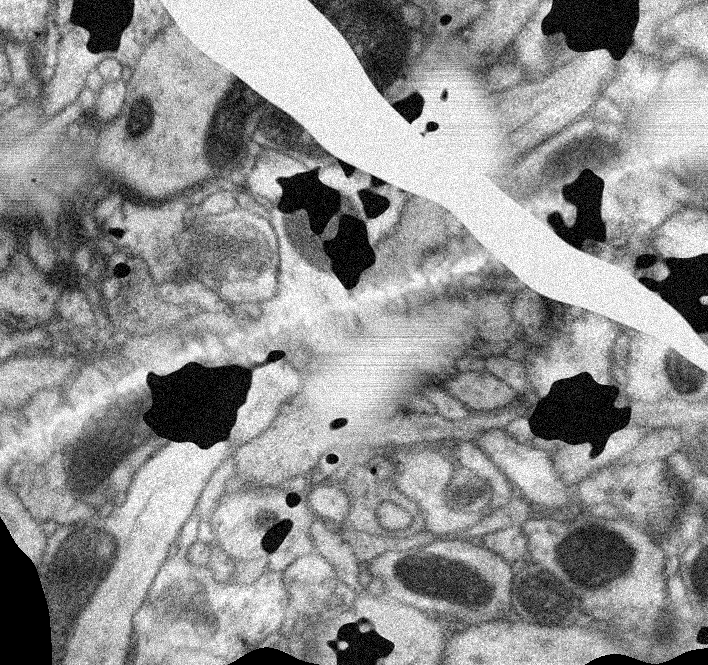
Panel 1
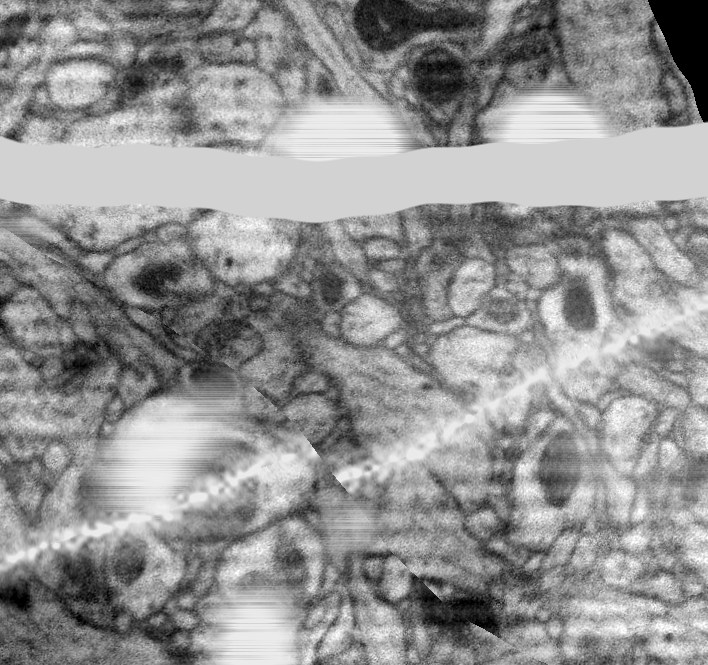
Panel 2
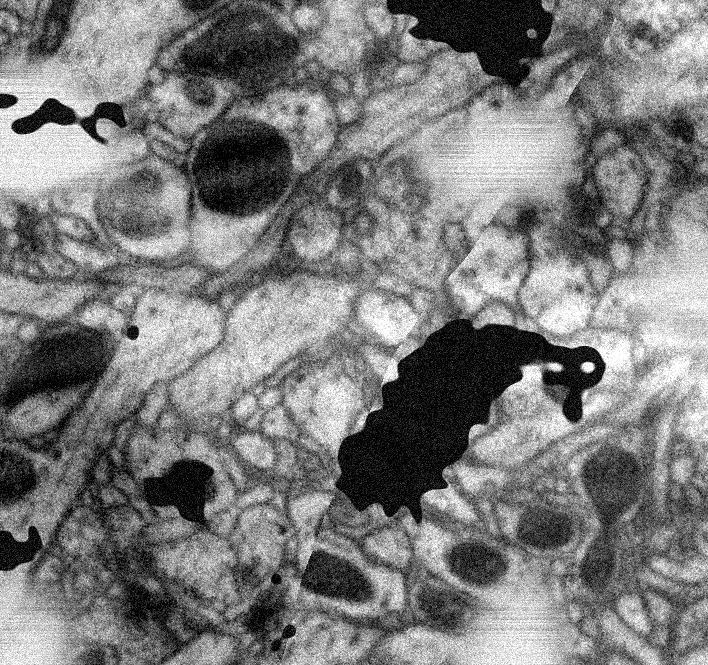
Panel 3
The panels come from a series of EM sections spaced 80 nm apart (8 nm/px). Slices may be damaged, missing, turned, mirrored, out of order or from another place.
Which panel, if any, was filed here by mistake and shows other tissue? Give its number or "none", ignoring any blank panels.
none

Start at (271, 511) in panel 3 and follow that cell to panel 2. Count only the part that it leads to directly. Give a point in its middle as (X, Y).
(584, 376)

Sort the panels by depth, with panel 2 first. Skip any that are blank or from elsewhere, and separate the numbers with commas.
2, 3, 1

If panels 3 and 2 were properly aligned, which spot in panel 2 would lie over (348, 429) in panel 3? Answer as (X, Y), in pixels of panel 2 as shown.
(488, 330)

